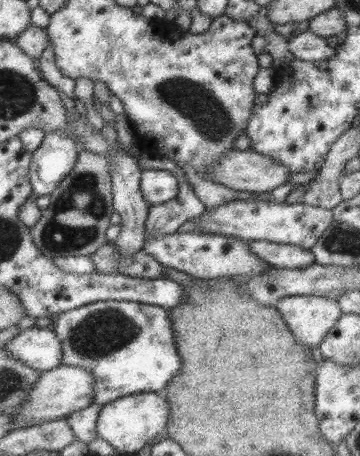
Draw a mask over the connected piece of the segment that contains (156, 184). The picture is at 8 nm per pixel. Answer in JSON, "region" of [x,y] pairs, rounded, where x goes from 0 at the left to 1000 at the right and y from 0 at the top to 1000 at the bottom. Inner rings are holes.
{"region":[[[408,371],[389,379],[386,414],[417,452],[481,436],[494,417],[494,390],[469,375]]]}

